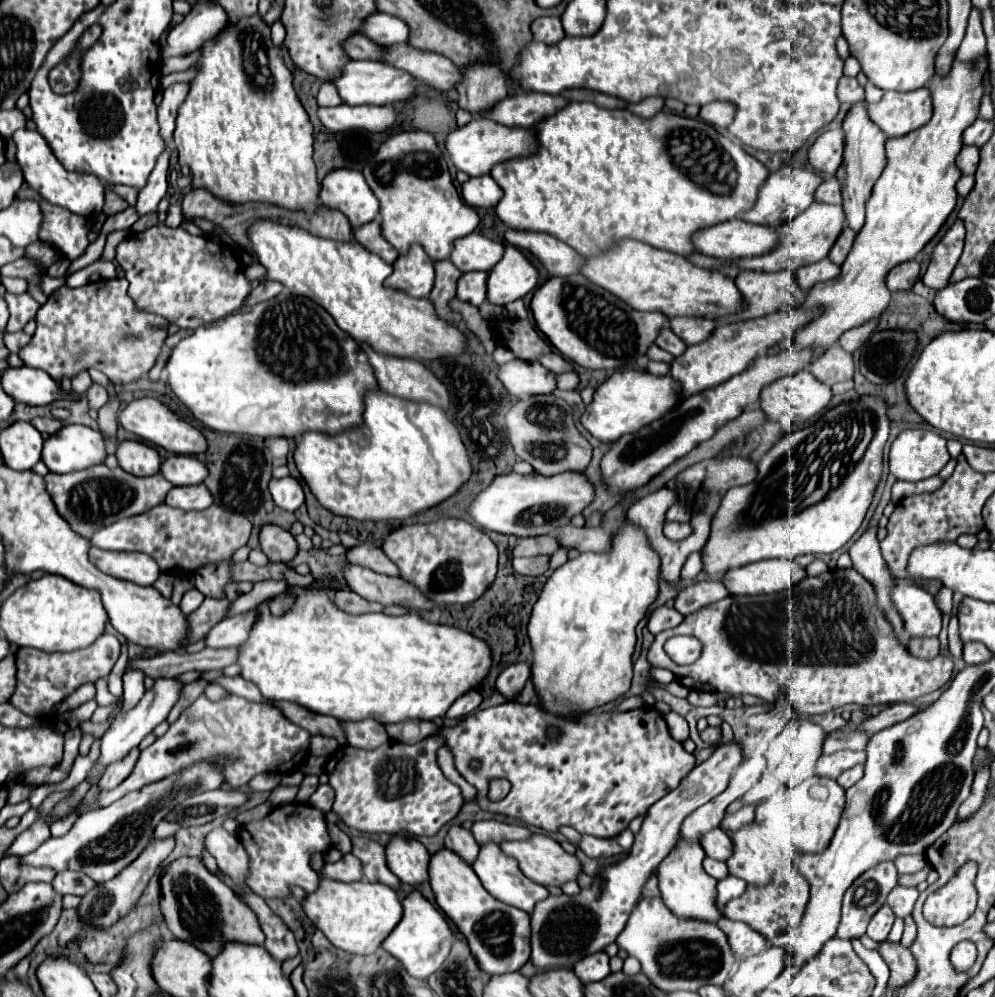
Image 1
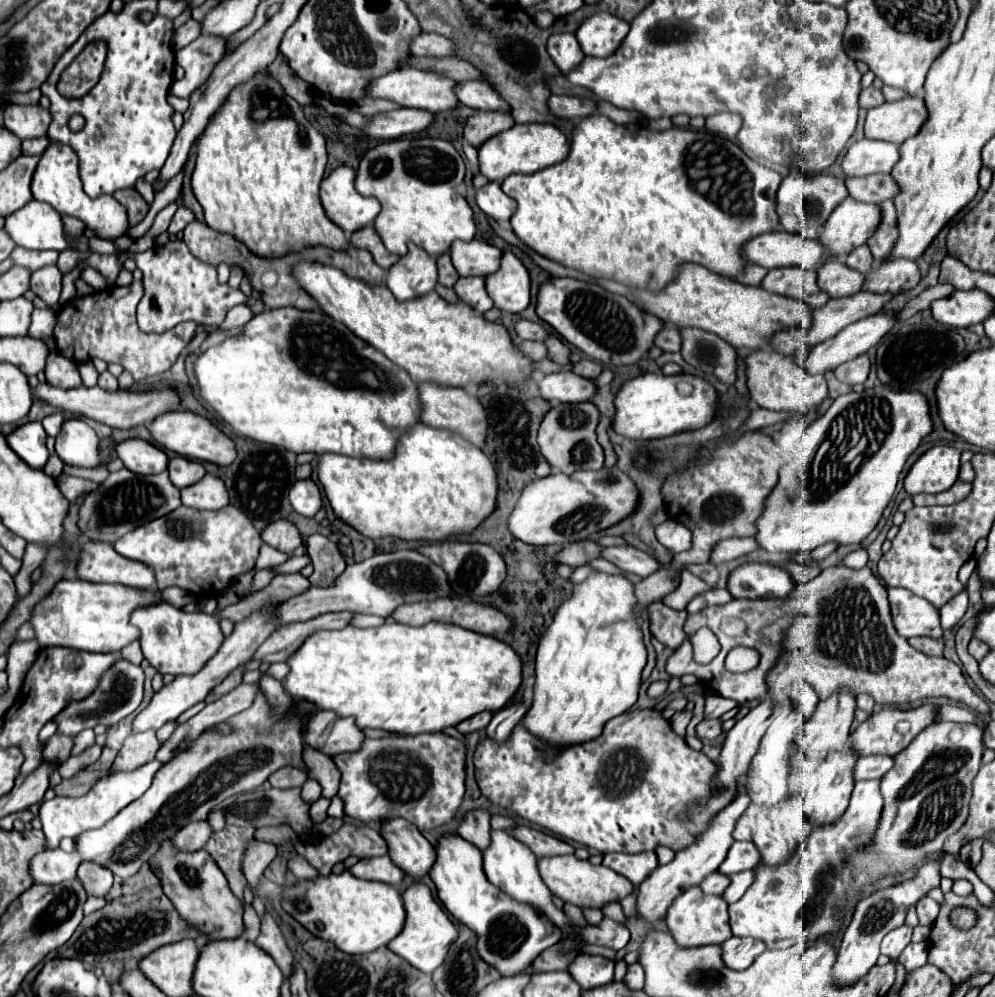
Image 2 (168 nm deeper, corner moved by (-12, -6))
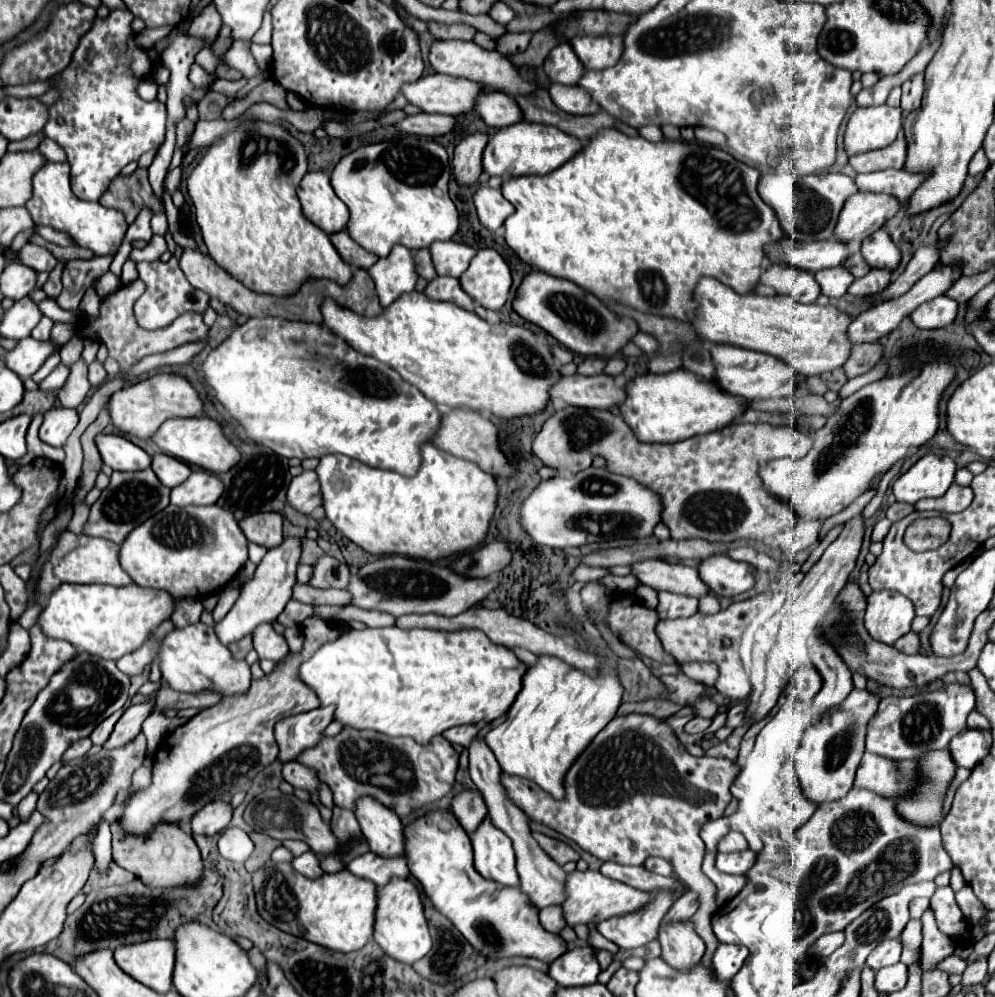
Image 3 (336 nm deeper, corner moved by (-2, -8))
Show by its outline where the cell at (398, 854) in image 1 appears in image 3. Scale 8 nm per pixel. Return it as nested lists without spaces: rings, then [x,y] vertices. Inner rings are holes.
[[[362,797],[354,809],[354,815],[358,817],[370,851],[382,857],[404,855],[404,825],[392,809],[378,805],[372,797]]]

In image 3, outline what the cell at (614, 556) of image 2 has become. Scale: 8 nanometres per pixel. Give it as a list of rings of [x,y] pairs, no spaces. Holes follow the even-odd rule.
[[[642,561],[632,565],[632,573],[640,579],[640,583],[656,591],[668,591],[696,599],[710,593],[708,585],[702,583],[694,567],[670,565],[666,561]]]

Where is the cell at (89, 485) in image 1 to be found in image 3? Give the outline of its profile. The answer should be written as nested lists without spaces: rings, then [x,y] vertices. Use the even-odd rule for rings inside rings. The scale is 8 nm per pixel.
[[[142,469],[134,473],[120,473],[114,471],[110,477],[110,485],[102,491],[100,499],[90,507],[88,523],[84,525],[84,533],[92,537],[104,537],[114,543],[122,543],[132,529],[142,525],[146,519],[156,515],[158,511],[168,507],[168,493],[170,489],[158,481],[152,469]]]

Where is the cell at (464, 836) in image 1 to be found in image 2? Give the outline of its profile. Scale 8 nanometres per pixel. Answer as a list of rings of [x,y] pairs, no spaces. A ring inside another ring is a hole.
[[[476,809],[466,813],[466,817],[462,819],[460,827],[458,827],[458,835],[462,839],[466,839],[468,843],[476,845],[480,851],[488,849],[490,845],[490,815],[488,811]]]

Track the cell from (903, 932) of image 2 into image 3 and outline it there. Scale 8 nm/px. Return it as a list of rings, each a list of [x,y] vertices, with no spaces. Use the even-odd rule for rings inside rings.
[[[886,939],[868,955],[866,965],[872,971],[878,971],[882,967],[890,967],[900,961],[900,951],[902,951],[902,945],[898,939]]]

